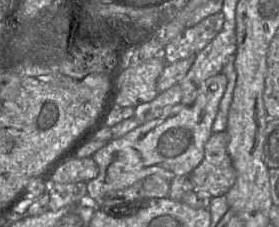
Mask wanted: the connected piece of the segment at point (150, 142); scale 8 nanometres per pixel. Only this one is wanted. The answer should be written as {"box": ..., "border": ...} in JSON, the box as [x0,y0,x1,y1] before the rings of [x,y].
{"box":[87,73,227,201],"border":[[[223,73],[210,77],[206,82],[206,91],[192,105],[179,103],[171,106],[159,118],[111,140],[94,153],[92,158],[100,172],[95,179],[87,182],[88,195],[97,201],[110,191],[123,190],[150,175],[159,175],[168,181],[177,176],[189,175],[204,158],[204,147],[213,134],[212,126],[227,82]]]}

